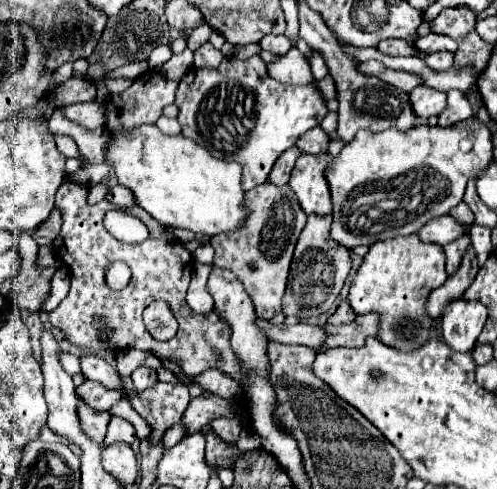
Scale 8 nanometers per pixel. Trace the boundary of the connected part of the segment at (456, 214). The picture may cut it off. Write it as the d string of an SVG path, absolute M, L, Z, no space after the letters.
M464 203L456 205L456 209L452 209L450 215L452 215L460 225L464 225L466 229L470 229L470 227L474 225L474 213L472 213L472 211L468 209L468 205L464 205Z

